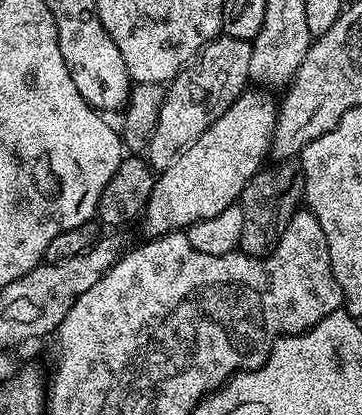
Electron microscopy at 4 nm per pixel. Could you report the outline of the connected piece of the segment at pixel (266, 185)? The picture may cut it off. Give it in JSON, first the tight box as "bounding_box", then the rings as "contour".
{"bounding_box":[239,160,305,258],"contour":[[[281,160],[273,165],[277,166],[269,164],[258,170],[239,199],[243,208],[243,236],[239,250],[253,258],[264,258],[277,247],[283,232],[287,232],[293,213],[302,205],[305,193],[305,177],[300,161]]]}

